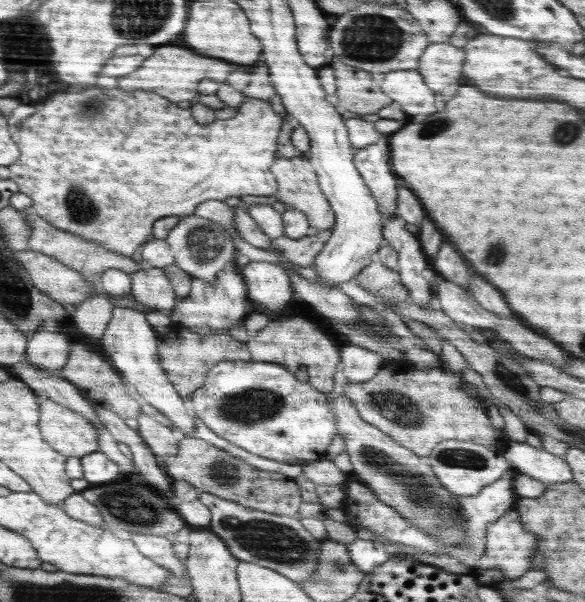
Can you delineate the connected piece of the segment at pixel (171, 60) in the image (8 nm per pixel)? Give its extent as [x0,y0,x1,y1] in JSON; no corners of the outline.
[119,46,235,103]

